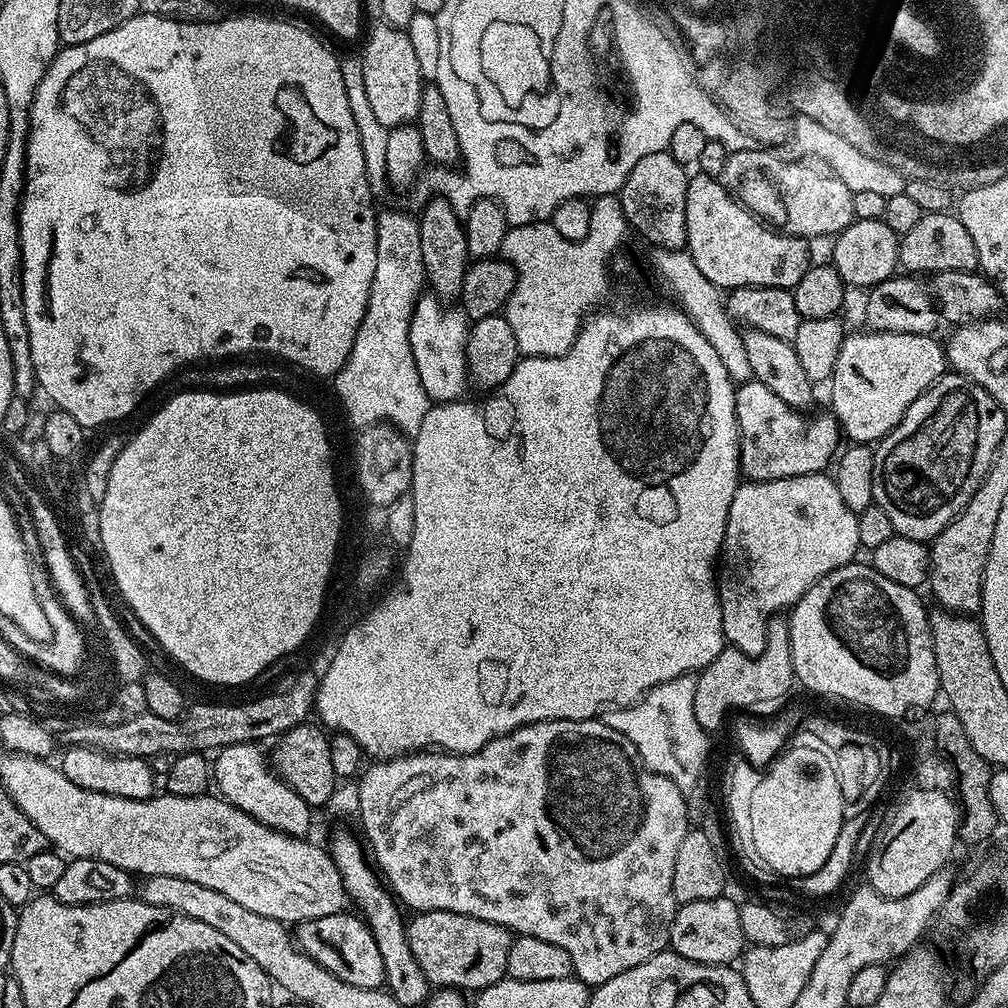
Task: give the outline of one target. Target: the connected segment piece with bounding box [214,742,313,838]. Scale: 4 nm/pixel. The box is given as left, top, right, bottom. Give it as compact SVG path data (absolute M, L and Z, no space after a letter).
M259 743L235 744L219 749L214 756L214 784L219 795L258 822L288 836L307 837L313 809L292 787L276 775Z

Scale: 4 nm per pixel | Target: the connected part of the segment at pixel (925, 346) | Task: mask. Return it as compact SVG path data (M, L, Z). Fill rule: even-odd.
M863 330L845 335L838 362L834 366L830 377L832 384L831 415L840 423L841 433L849 436L852 444L875 445L883 440L884 436L910 410L912 403L923 394L927 388L939 380L946 372L946 348L943 343L936 341L935 335L923 336L922 334L902 334L901 332L873 332Z

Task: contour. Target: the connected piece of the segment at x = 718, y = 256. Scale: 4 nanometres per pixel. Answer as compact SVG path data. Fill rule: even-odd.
M696 174L688 181L686 194L686 230L688 231L687 251L694 258L694 266L702 270L715 288L775 288L794 289L802 282L802 274L810 266L808 260L809 241L803 236L789 236L766 230L765 225L743 207L715 176Z

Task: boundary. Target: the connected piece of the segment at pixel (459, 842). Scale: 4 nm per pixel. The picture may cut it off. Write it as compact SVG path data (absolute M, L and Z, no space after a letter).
M603 719L524 724L505 736L486 742L482 750L465 756L457 756L455 752L421 750L370 764L363 769L364 781L356 784L360 807L358 819L364 827L362 836L374 857L375 867L405 909L413 908L411 911L416 914L434 910L466 914L500 924L513 934L554 942L554 946L562 946L562 950L570 953L575 978L588 986L606 982L614 978L614 974L622 974L622 970L634 970L634 966L642 966L646 958L654 958L654 954L669 947L672 920L678 907L672 889L674 858L678 858L678 846L682 846L682 838L686 838L690 830L686 796L674 786L674 782L670 782L670 778L647 771L629 740L618 734L618 730L606 726Z

